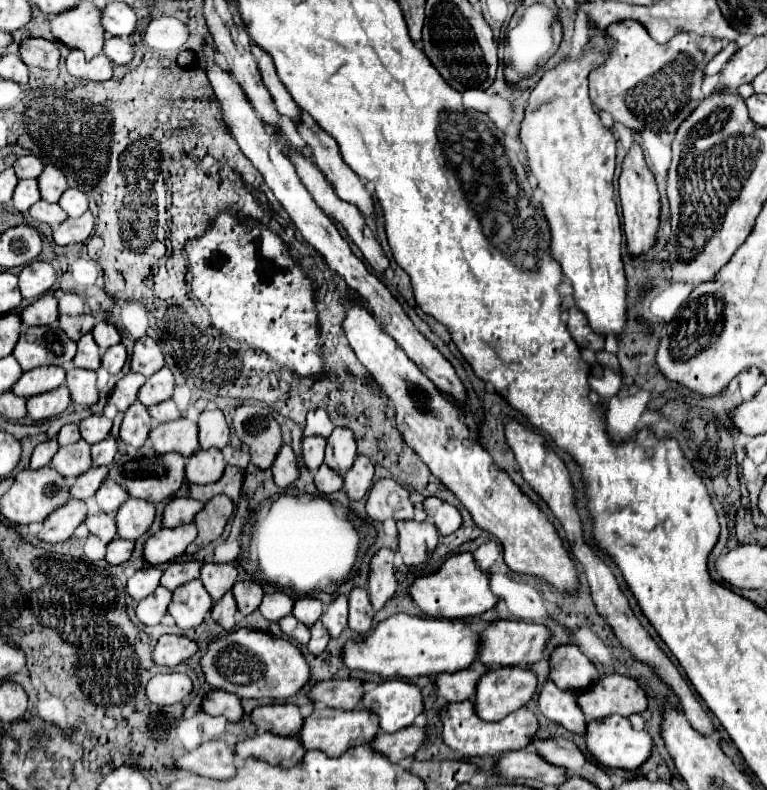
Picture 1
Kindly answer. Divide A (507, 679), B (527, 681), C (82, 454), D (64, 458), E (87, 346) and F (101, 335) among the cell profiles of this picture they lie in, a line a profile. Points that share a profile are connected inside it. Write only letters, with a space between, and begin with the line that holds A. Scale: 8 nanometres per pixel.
A B
C D
E
F

